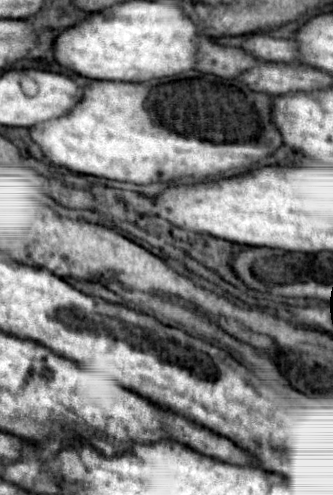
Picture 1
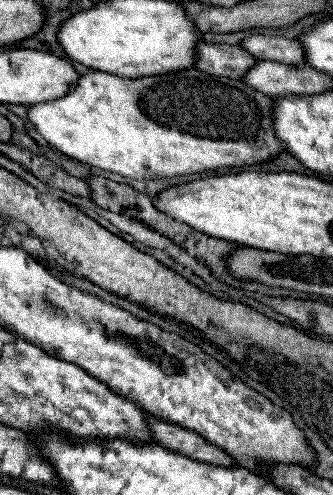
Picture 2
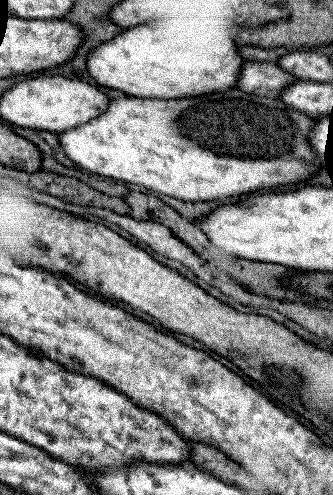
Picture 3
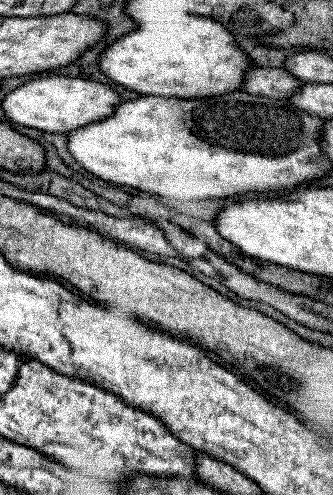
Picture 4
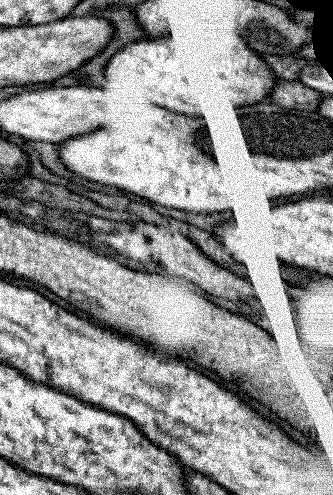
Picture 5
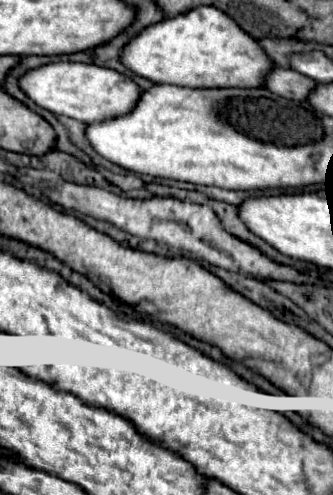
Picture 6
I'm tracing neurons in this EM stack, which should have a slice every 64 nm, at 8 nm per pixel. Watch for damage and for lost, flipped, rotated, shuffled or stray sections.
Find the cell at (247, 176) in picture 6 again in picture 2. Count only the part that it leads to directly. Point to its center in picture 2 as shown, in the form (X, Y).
(186, 123)

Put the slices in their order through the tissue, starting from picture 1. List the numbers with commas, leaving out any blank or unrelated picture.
1, 2, 3, 4, 5, 6

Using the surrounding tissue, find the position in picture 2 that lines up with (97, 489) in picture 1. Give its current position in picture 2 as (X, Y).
(60, 473)

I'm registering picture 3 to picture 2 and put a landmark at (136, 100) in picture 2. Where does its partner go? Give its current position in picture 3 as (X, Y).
(158, 116)

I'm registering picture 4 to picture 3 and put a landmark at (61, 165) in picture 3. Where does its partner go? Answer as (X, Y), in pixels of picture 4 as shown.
(56, 164)

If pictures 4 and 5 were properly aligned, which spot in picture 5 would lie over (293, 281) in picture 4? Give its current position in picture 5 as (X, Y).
(295, 280)

